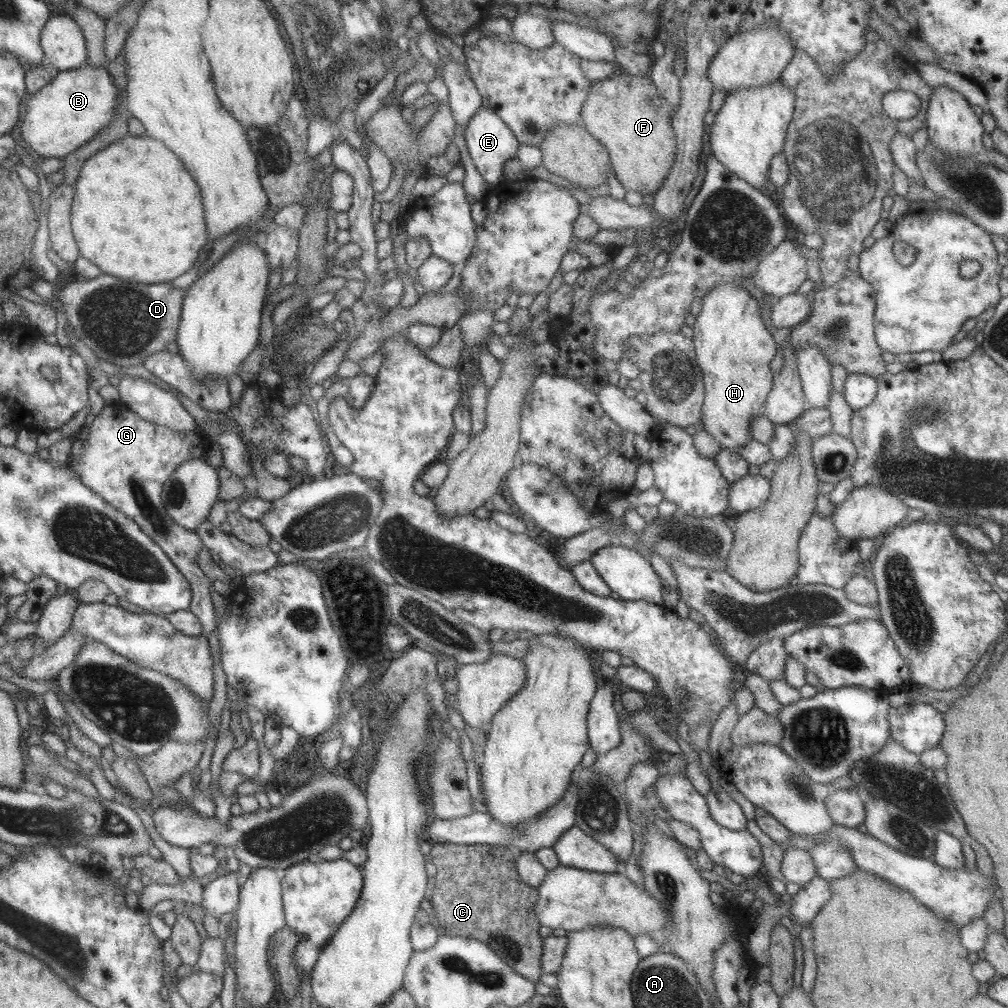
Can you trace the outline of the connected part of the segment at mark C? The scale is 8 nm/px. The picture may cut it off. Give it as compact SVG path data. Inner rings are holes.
M433 843L426 857L436 868L435 877L430 882L429 902L437 918L440 932L445 932L447 936L469 936L483 942L517 974L536 984L543 973L540 965L543 938L537 931L540 922L534 914L538 892L537 889L521 882L513 857L514 854L506 848L489 844Z

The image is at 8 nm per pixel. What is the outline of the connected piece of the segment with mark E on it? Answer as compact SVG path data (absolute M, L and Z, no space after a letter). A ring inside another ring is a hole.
M479 107L477 112L467 121L464 139L469 156L482 176L483 180L492 186L501 182L503 176L503 162L516 156L518 142L508 126L490 108Z

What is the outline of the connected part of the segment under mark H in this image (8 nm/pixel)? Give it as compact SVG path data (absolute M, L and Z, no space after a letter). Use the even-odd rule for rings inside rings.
M721 285L715 288L703 299L701 310L691 326L693 330L696 364L704 382L704 399L700 410L698 428L712 436L720 448L737 453L751 438L751 421L762 413L762 408L773 384L773 372L769 370L769 362L777 352L777 344L771 334L765 329L765 324L759 315L760 306L755 298L749 295L745 288L735 285Z

